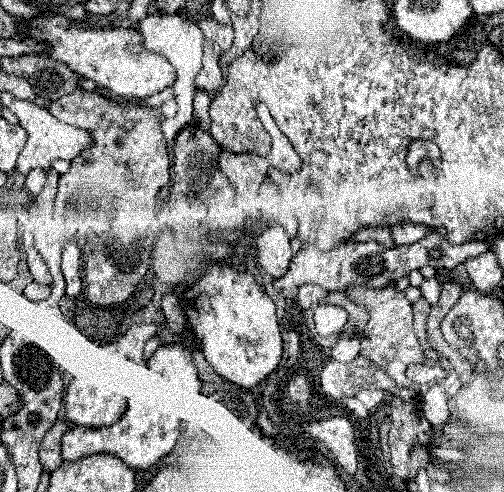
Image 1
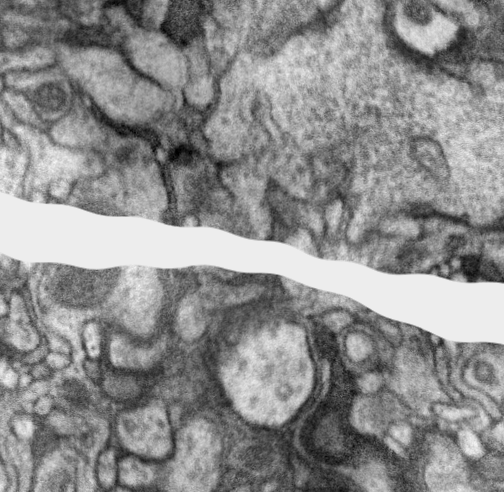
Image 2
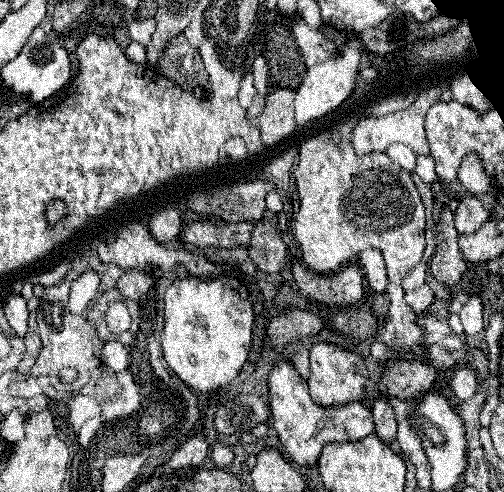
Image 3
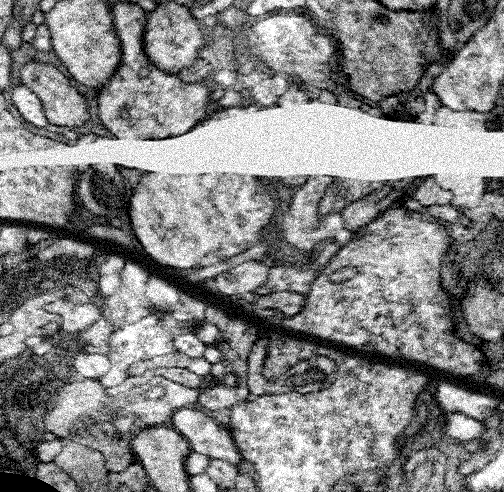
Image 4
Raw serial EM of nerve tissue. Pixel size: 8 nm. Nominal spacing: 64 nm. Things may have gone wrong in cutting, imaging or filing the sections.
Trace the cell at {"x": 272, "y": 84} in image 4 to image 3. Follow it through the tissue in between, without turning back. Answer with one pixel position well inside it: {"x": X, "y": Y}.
{"x": 268, "y": 251}

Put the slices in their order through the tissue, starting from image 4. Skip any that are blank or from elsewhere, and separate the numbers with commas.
4, 1, 2, 3

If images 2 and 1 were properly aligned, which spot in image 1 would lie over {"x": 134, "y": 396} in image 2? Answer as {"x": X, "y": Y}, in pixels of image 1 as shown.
{"x": 109, "y": 334}

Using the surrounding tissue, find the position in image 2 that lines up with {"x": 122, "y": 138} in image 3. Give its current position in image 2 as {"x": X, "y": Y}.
{"x": 355, "y": 80}

